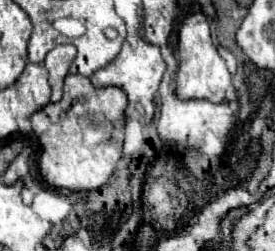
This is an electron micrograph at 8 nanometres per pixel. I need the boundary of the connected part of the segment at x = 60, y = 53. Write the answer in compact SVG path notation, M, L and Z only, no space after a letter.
M57 45L45 57L45 69L49 71L49 85L53 89L51 103L61 99L63 81L65 81L65 77L69 73L69 67L71 67L73 59L75 59L75 53L77 53L77 49L73 45Z

